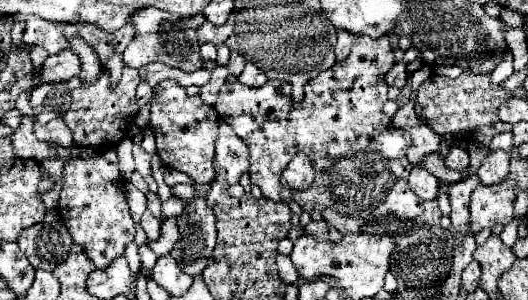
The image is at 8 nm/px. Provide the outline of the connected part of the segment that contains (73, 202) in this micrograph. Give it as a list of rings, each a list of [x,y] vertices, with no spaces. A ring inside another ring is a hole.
[[[97,150],[97,156],[71,158],[63,168],[65,186],[59,196],[59,214],[69,228],[71,238],[81,244],[97,268],[109,266],[115,258],[123,256],[123,250],[135,236],[135,222],[129,214],[129,204],[123,192],[123,178],[117,164],[105,160],[103,152]]]

